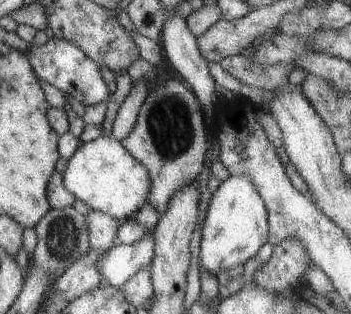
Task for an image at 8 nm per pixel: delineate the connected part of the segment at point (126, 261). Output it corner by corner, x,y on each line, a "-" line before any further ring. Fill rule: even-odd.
149,231
145,237
141,237
139,241
131,243
131,245
117,244
110,250
105,252
105,255
97,261
97,269
101,271
101,277
104,279
104,284
121,288
122,285
130,278
141,271
143,267
149,267
155,255
155,235
153,231

